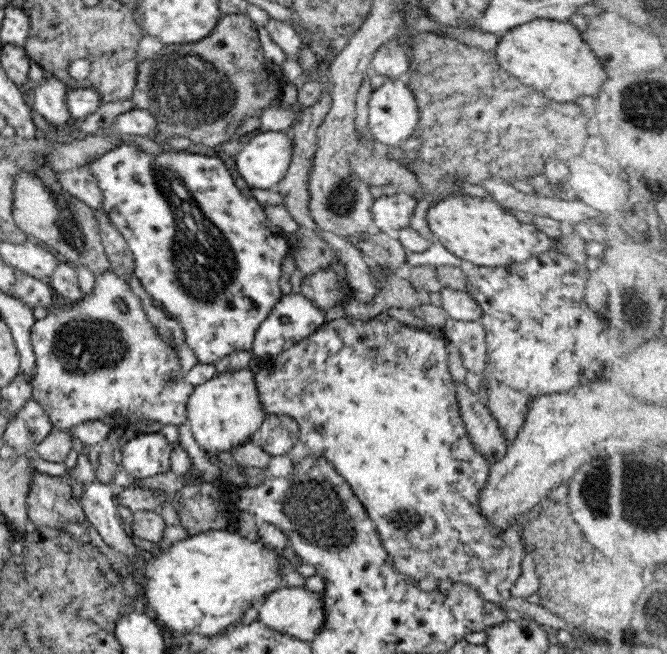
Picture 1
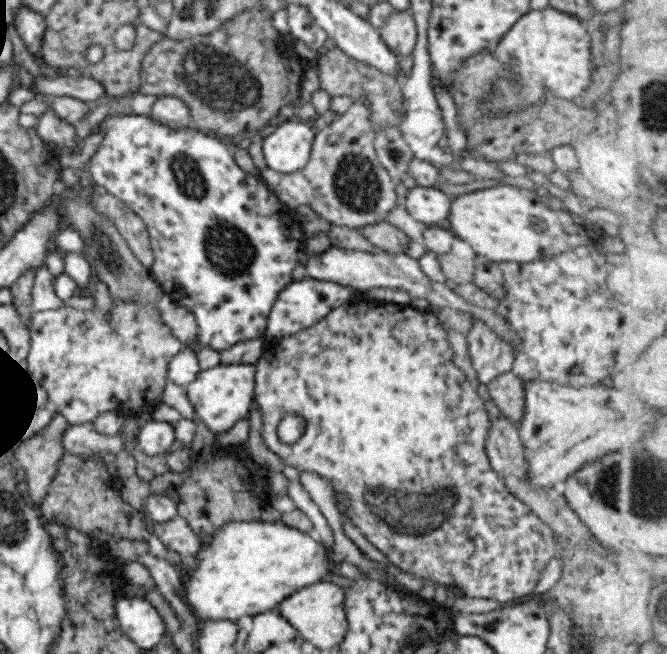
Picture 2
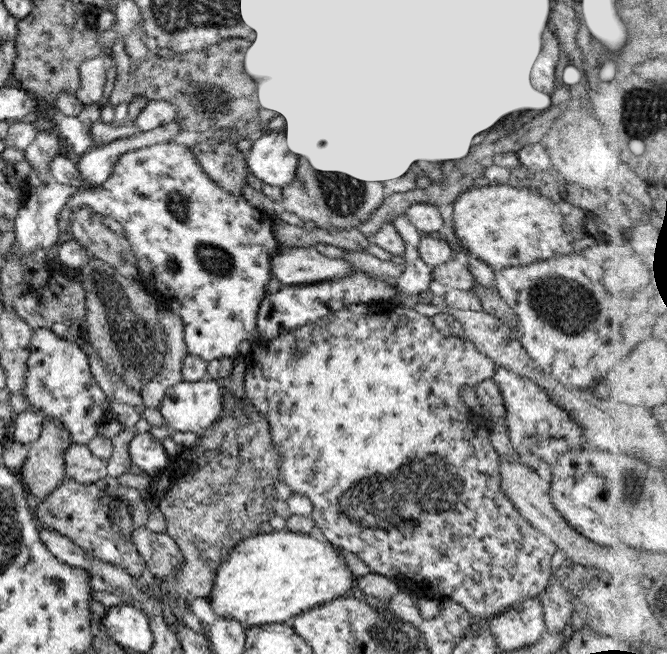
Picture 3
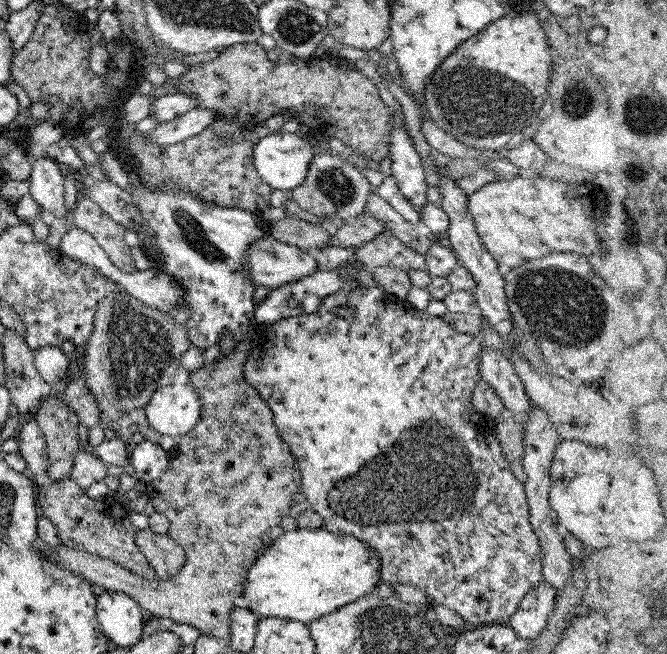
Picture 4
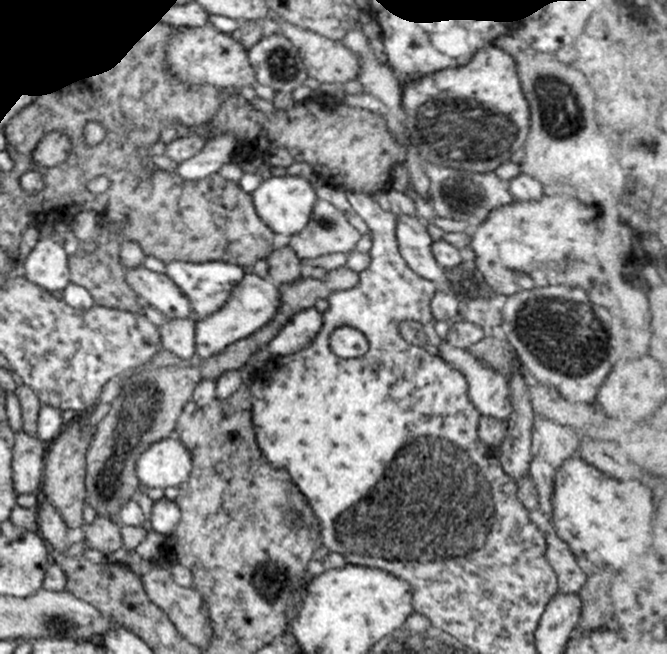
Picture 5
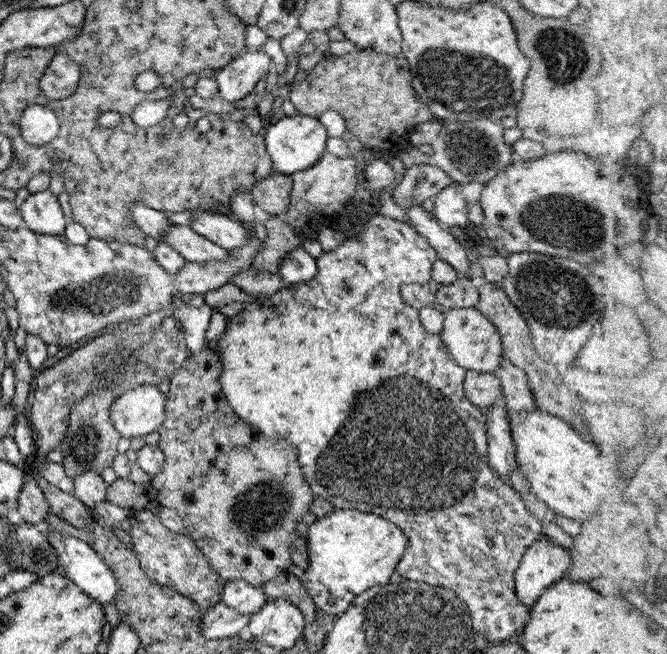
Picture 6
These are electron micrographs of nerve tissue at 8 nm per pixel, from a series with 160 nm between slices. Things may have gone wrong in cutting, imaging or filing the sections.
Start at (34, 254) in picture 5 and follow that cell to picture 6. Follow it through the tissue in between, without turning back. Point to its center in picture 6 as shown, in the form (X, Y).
(41, 213)

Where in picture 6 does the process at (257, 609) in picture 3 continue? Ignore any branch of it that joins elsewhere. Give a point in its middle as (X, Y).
(348, 551)

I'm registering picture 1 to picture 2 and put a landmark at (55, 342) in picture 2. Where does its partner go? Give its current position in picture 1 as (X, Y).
(42, 358)

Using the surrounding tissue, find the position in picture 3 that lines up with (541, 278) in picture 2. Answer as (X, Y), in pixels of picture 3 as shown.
(526, 282)

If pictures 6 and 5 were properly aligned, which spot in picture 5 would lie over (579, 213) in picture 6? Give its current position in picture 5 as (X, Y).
(582, 249)

